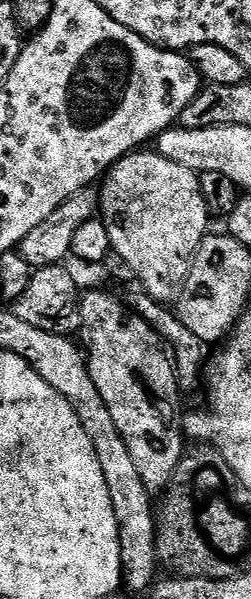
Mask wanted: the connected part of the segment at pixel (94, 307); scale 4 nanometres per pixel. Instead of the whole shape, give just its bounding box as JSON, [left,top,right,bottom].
[79,291,185,491]

